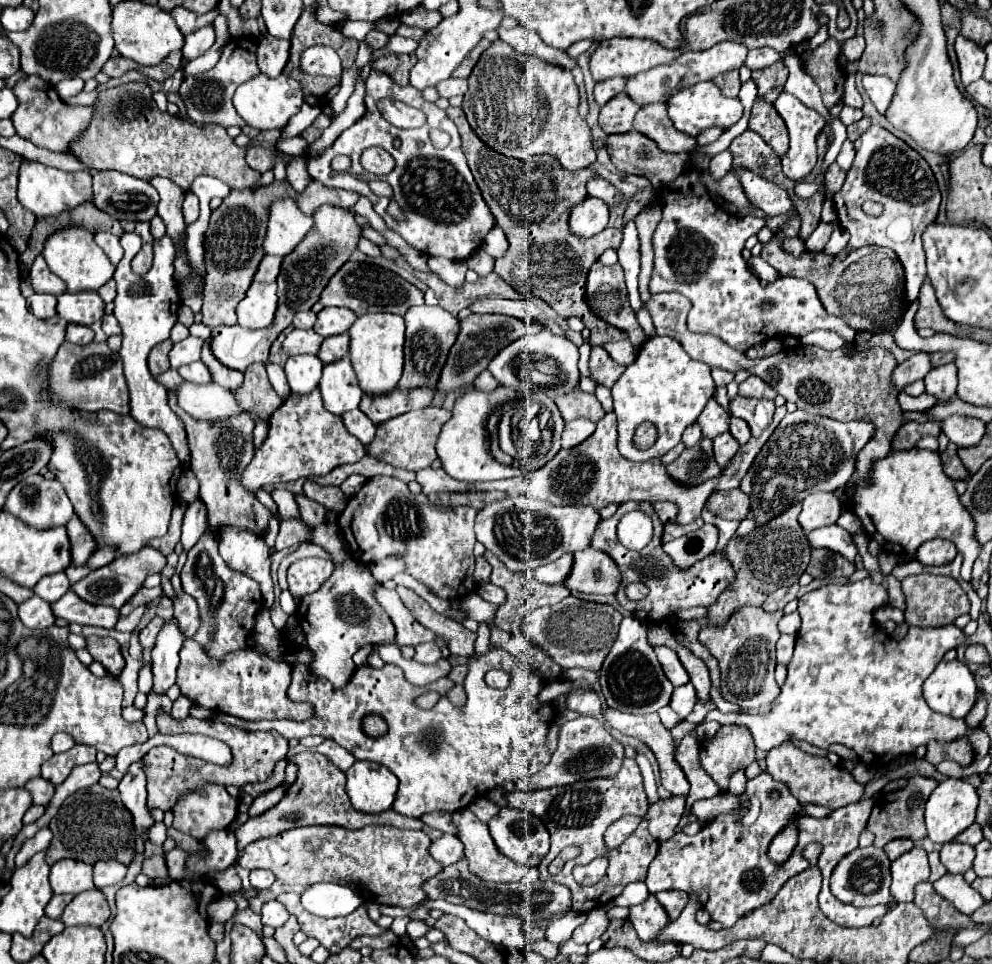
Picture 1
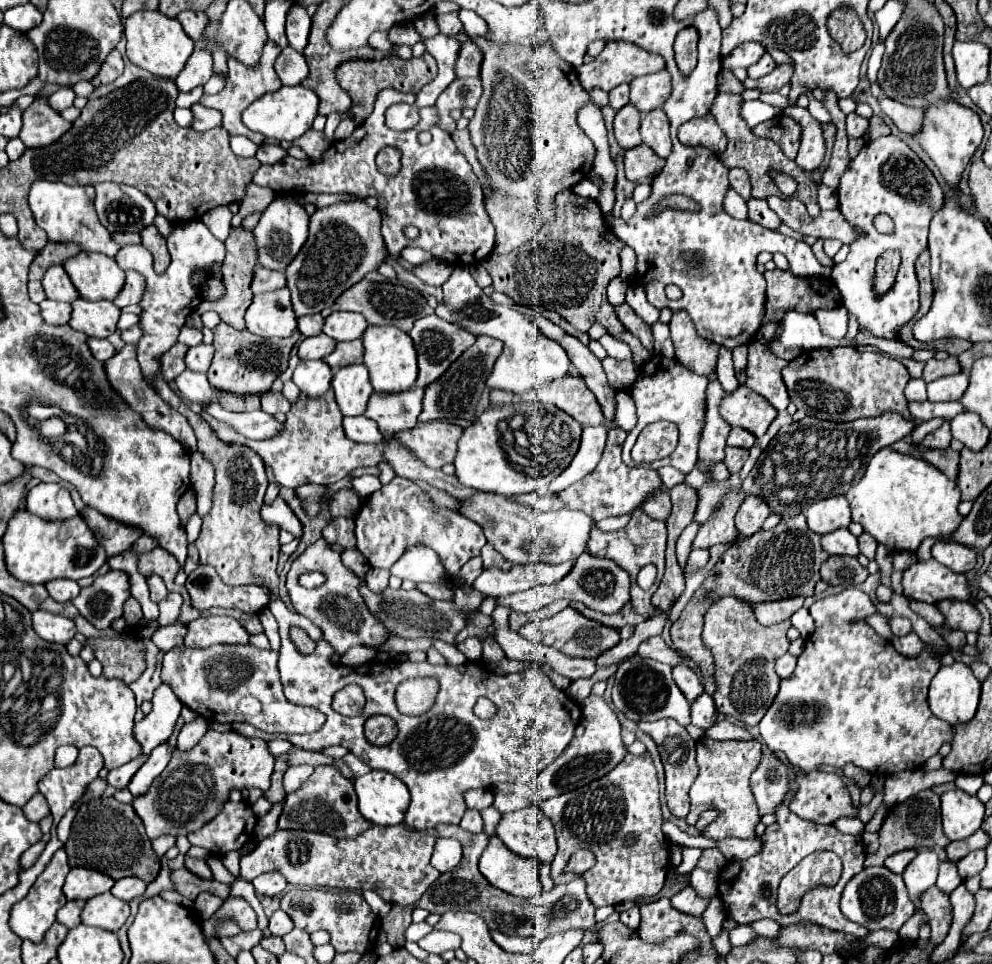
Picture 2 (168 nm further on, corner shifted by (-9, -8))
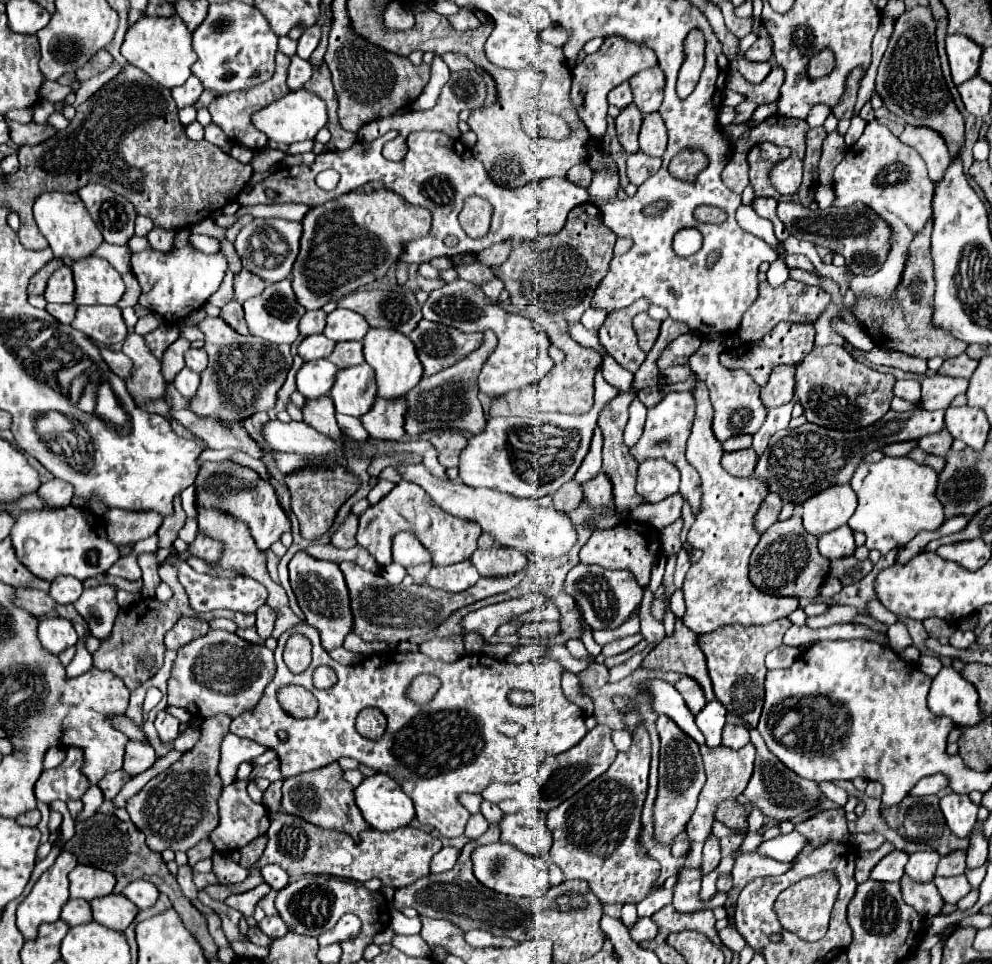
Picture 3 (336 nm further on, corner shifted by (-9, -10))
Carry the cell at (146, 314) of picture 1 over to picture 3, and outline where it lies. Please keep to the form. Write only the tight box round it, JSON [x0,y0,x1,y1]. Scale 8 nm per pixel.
[132,229,228,323]

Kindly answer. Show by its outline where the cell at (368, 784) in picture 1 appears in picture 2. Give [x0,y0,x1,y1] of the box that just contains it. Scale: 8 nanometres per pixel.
[354,771,410,825]

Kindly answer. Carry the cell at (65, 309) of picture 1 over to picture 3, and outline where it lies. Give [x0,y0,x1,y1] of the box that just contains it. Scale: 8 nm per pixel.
[72,305,128,345]

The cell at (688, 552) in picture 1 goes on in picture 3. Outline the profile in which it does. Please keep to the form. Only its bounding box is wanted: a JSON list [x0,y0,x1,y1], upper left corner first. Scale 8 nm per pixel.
[602,635,642,657]

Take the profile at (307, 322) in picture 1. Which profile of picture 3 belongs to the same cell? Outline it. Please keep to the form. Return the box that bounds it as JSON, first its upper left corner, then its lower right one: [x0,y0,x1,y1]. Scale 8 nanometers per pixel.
[300,309,326,335]

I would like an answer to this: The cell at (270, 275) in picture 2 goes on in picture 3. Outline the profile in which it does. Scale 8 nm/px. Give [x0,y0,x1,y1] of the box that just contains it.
[234,269,266,303]

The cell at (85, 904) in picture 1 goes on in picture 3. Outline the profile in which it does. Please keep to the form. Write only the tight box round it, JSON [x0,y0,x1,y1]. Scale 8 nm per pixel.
[90,893,138,931]

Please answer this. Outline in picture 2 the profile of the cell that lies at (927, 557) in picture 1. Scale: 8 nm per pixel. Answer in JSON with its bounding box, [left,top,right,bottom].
[932,541,976,573]

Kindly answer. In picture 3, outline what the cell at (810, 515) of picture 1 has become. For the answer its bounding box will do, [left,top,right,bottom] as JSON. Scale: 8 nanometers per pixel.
[802,483,856,537]

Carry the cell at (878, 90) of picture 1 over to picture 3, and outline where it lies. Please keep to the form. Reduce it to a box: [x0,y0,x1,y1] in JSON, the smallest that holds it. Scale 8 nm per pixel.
[900,125,950,183]

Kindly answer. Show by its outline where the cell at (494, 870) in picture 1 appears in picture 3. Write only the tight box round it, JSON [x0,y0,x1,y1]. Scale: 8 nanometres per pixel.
[472,843,550,897]

